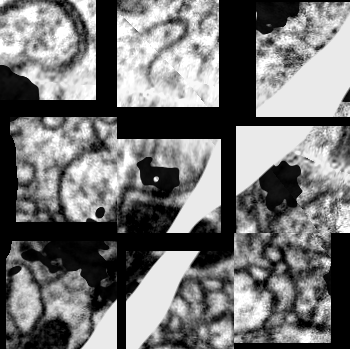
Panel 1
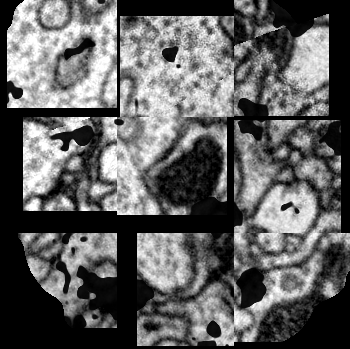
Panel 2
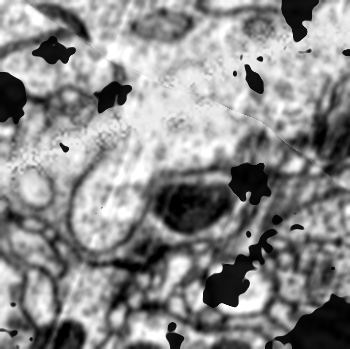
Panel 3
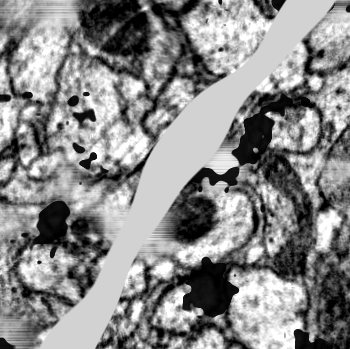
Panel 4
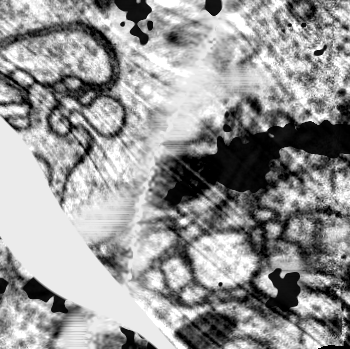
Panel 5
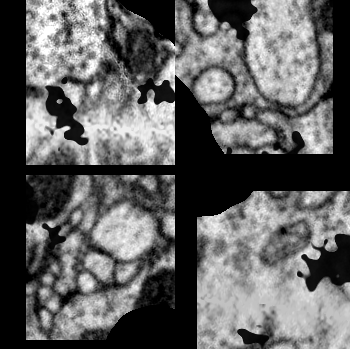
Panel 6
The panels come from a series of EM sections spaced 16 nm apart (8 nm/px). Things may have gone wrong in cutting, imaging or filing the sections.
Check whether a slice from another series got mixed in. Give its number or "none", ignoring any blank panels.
4

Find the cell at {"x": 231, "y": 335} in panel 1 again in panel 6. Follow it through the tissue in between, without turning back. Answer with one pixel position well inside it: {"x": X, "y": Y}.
{"x": 102, "y": 266}

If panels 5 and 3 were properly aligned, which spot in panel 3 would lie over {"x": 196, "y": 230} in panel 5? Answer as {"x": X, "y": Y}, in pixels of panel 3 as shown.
{"x": 213, "y": 256}

